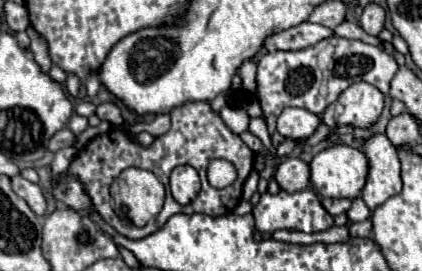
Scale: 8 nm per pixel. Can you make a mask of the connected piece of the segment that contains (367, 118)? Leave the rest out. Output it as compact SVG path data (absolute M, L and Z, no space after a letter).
M355 82L325 110L323 122L327 126L351 124L355 128L367 128L377 122L385 106L385 96L367 82Z

